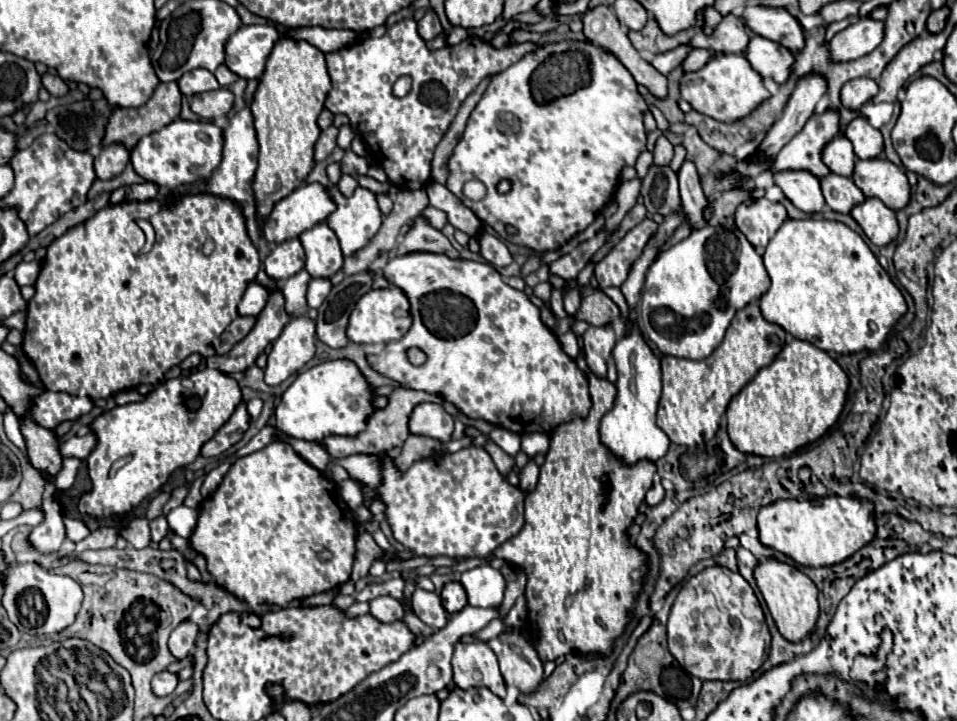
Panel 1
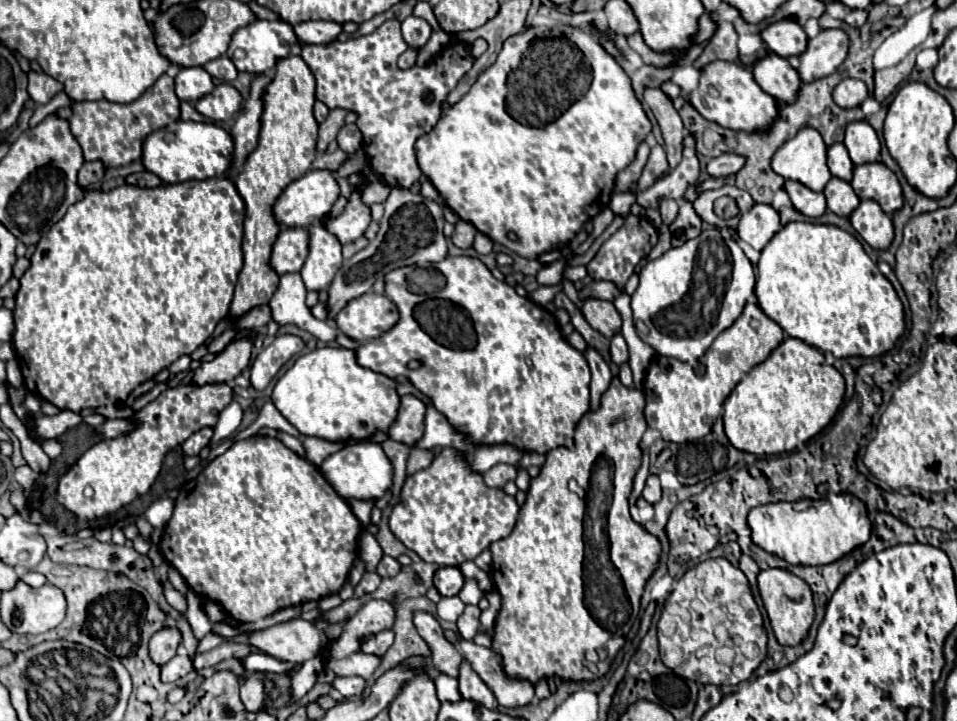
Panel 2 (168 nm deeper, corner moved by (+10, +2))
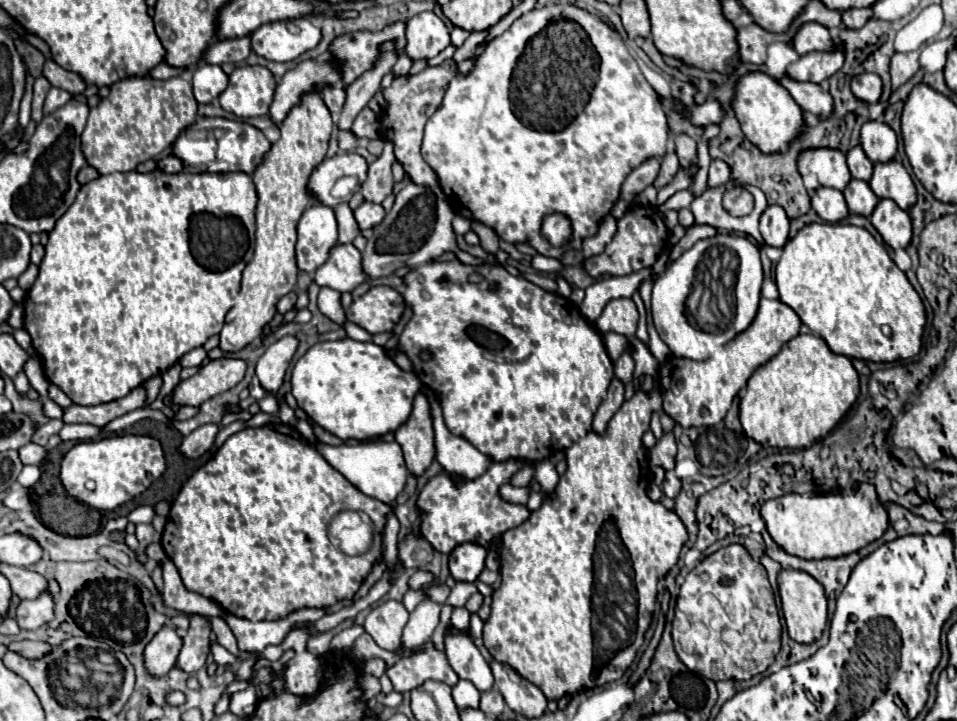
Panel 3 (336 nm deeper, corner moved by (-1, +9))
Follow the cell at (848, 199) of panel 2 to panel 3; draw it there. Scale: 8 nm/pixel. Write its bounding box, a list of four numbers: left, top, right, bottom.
[844,180,878,216]

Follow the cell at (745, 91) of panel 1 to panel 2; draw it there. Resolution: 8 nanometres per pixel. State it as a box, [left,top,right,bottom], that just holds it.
[689,61,777,131]

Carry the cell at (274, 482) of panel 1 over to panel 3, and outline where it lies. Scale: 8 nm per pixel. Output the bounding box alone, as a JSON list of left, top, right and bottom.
[162,424,392,620]

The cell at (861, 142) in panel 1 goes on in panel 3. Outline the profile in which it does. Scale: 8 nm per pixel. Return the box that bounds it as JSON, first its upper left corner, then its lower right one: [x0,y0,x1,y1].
[860,120,898,162]

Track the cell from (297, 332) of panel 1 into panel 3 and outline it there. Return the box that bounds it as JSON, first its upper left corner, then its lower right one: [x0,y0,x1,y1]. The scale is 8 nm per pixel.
[256,336,298,394]

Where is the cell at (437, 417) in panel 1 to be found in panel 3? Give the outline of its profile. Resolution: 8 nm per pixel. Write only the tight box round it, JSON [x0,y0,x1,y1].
[394,394,434,476]

